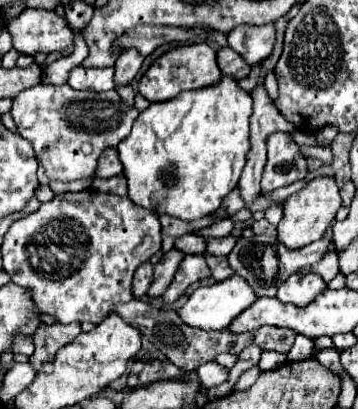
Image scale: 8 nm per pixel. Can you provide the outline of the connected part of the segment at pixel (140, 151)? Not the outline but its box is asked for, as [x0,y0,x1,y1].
[118,76,252,222]

